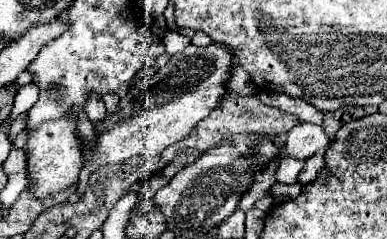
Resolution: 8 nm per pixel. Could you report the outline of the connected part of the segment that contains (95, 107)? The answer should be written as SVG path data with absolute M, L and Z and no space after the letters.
M92 93L92 97L88 97L88 101L84 105L84 111L88 113L88 117L92 121L102 121L106 117L106 107L104 107L102 99L96 97L96 93Z

